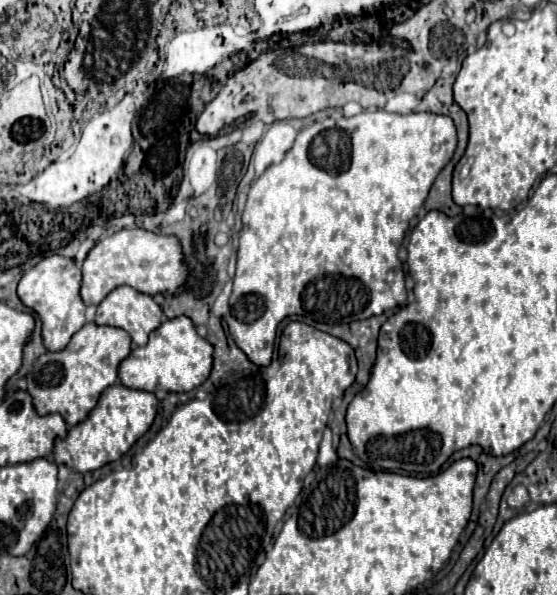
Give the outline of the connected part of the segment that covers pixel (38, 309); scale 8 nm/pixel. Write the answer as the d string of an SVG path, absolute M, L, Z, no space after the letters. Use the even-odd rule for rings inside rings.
M51 255L41 259L35 267L23 273L17 295L23 305L33 309L41 317L41 337L47 351L59 351L67 345L71 335L85 325L85 303L79 297L81 269L73 259Z

